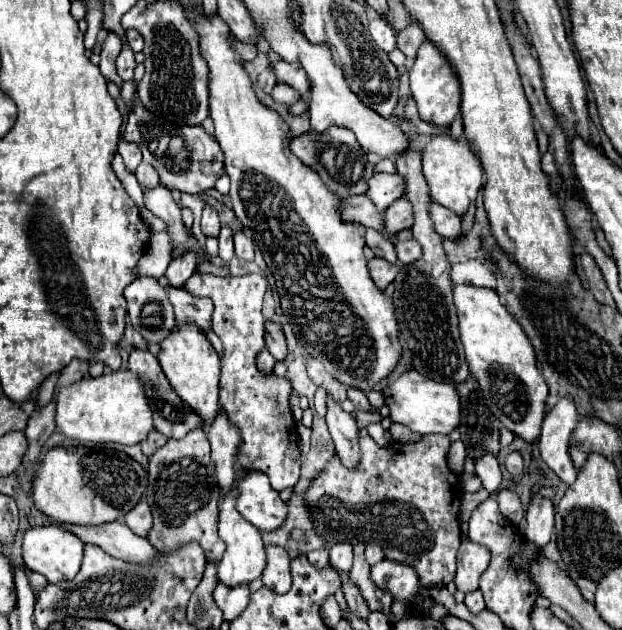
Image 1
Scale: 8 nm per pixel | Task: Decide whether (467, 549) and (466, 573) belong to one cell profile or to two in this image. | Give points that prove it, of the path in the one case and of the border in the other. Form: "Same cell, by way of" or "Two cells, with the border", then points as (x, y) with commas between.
Same cell, by way of (465, 561)

